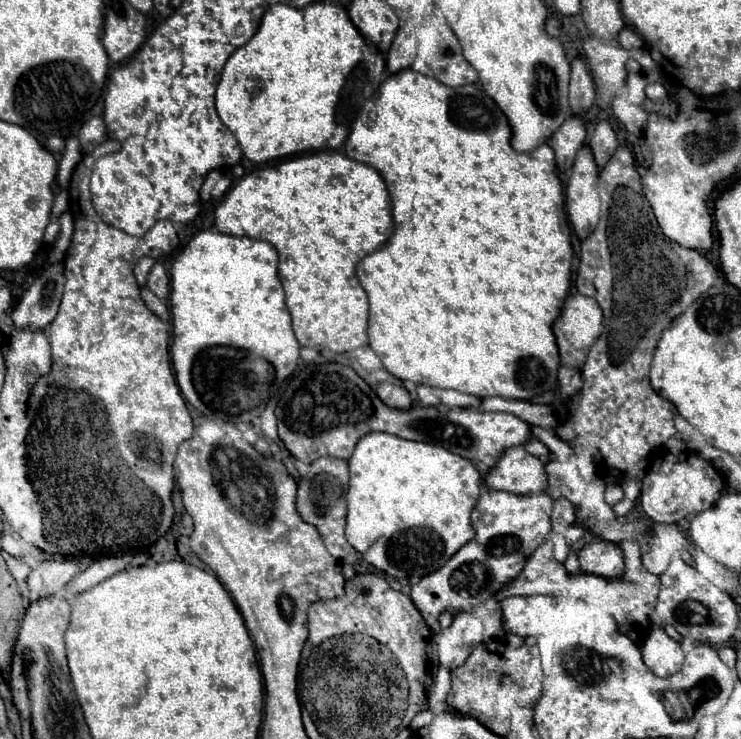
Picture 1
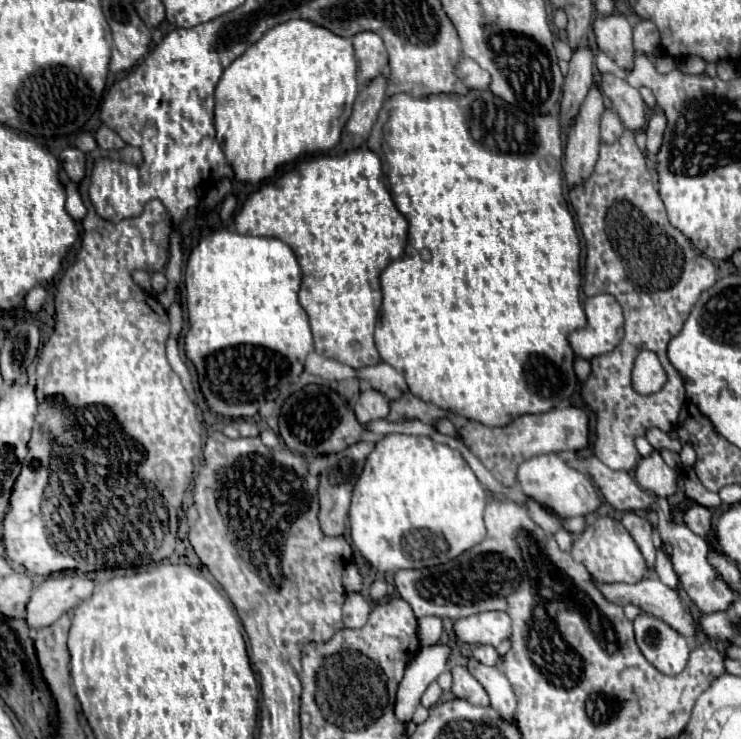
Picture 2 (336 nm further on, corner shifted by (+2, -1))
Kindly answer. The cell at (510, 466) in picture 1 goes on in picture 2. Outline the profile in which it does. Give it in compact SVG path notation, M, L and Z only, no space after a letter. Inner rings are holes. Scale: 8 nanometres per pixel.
M542 454L526 460L518 468L518 482L522 486L522 492L530 498L534 498L538 504L546 506L560 518L572 518L572 516L588 516L600 508L600 498L596 494L596 486L592 478L578 472L576 468L570 468L564 458L558 454ZM588 480L590 480L590 494L588 494Z

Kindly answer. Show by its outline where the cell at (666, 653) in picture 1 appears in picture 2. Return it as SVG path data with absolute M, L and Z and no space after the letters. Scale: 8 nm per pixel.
M656 616L634 618L634 634L644 658L664 674L680 674L688 662L688 644L674 628Z

